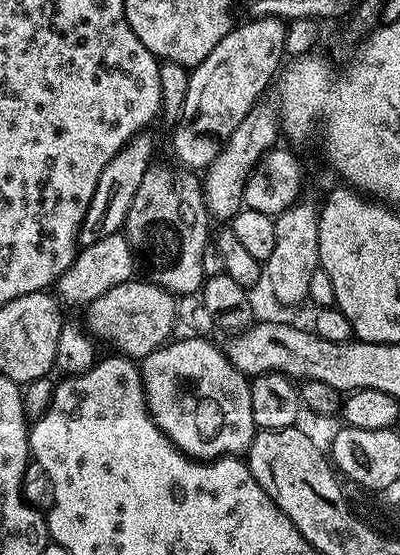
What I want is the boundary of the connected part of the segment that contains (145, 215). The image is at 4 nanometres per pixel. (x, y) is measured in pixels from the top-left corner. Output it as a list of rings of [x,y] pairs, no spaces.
[[[153,164],[143,175],[124,220],[124,237],[139,271],[141,268],[149,283],[176,296],[197,293],[206,279],[202,270],[202,250],[210,240],[210,217],[203,183],[195,171],[159,164]]]

